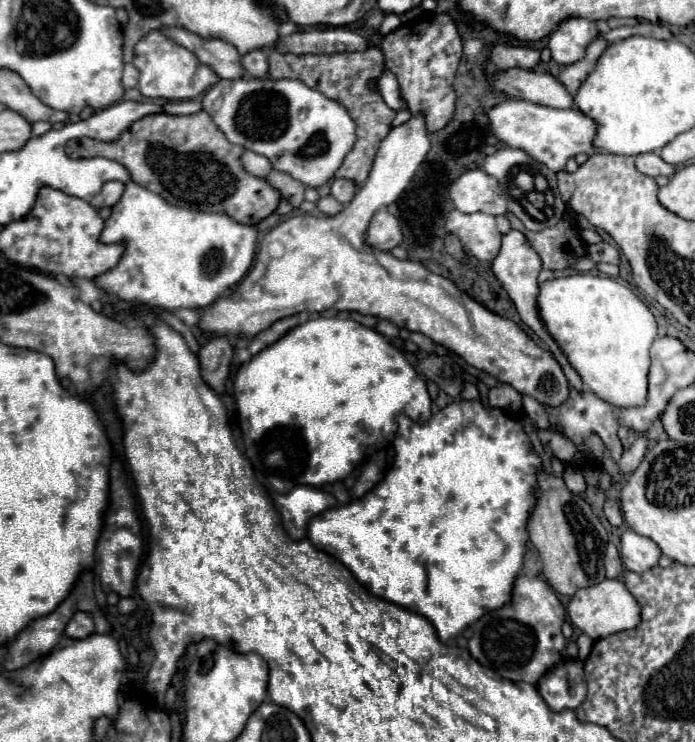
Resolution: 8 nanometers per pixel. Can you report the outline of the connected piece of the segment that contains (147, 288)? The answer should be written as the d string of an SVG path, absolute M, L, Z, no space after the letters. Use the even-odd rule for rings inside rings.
M129 181L125 185L125 193L117 205L111 209L111 217L105 221L105 229L101 233L101 243L123 243L125 253L119 265L105 275L99 275L93 283L101 287L105 293L117 295L123 301L143 303L149 307L161 307L167 311L173 309L203 309L209 307L217 297L239 283L243 275L249 271L255 257L255 241L257 229L251 225L241 225L233 221L225 213L201 213L191 209L181 209L165 203L153 191Z

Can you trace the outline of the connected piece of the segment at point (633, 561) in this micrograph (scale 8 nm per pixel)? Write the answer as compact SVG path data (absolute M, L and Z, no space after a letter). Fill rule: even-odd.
M627 529L621 535L619 555L621 555L621 561L623 561L625 569L635 571L635 573L643 573L643 571L657 565L661 551L651 539L641 537L635 531Z

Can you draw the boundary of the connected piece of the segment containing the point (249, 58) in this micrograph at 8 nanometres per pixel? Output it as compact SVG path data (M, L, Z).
M257 49L241 55L241 67L249 77L265 77L267 75L267 53Z

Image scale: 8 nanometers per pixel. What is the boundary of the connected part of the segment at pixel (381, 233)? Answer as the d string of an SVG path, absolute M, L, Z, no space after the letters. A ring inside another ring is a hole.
M385 209L377 211L369 223L369 229L365 233L365 241L373 245L373 249L379 251L391 251L401 243L401 227L399 221Z

